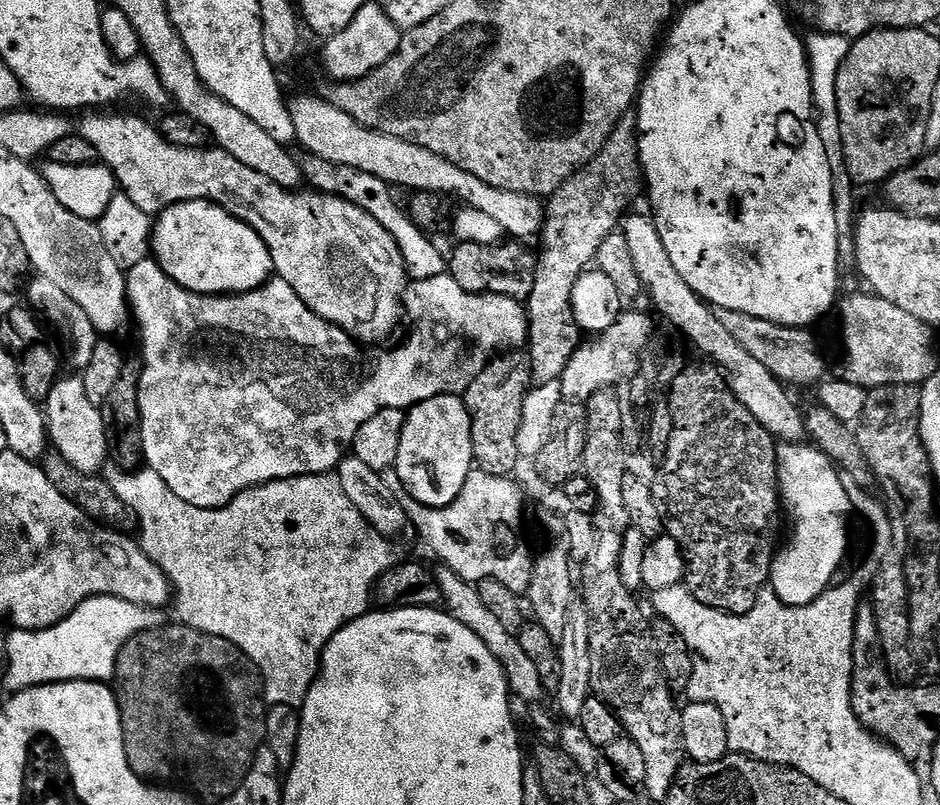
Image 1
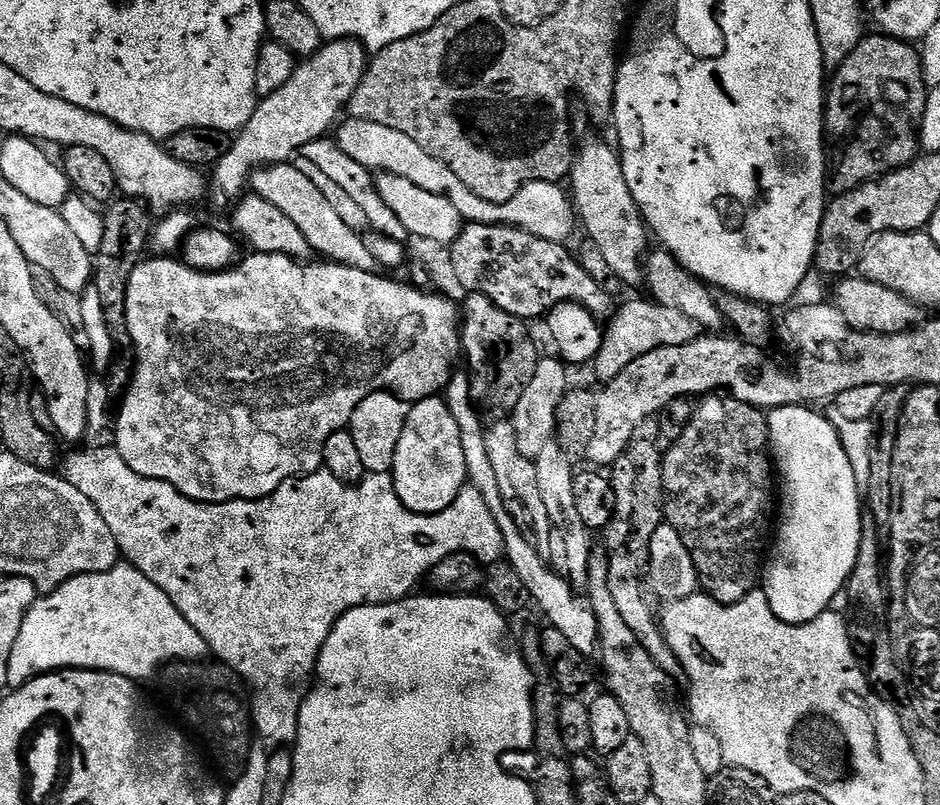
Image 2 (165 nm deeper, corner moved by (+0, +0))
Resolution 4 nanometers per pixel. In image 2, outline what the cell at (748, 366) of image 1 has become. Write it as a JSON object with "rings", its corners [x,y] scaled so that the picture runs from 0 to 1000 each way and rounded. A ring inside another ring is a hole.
{"rings":[[[638,174],[623,175],[621,185],[612,190],[607,224],[606,247],[616,277],[626,287],[624,297],[636,306],[661,354],[682,352],[683,324],[691,308],[691,289],[674,251],[674,241],[670,241],[670,231],[666,231],[659,188]]]}

